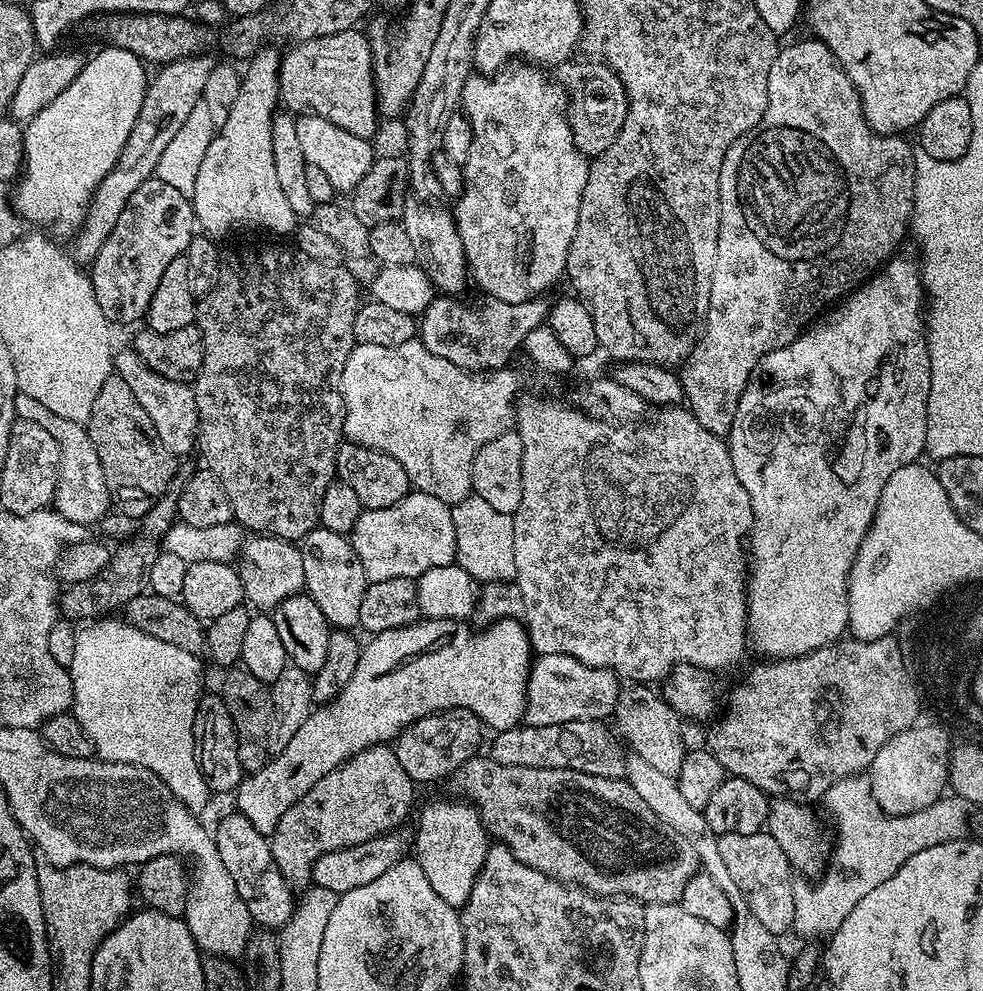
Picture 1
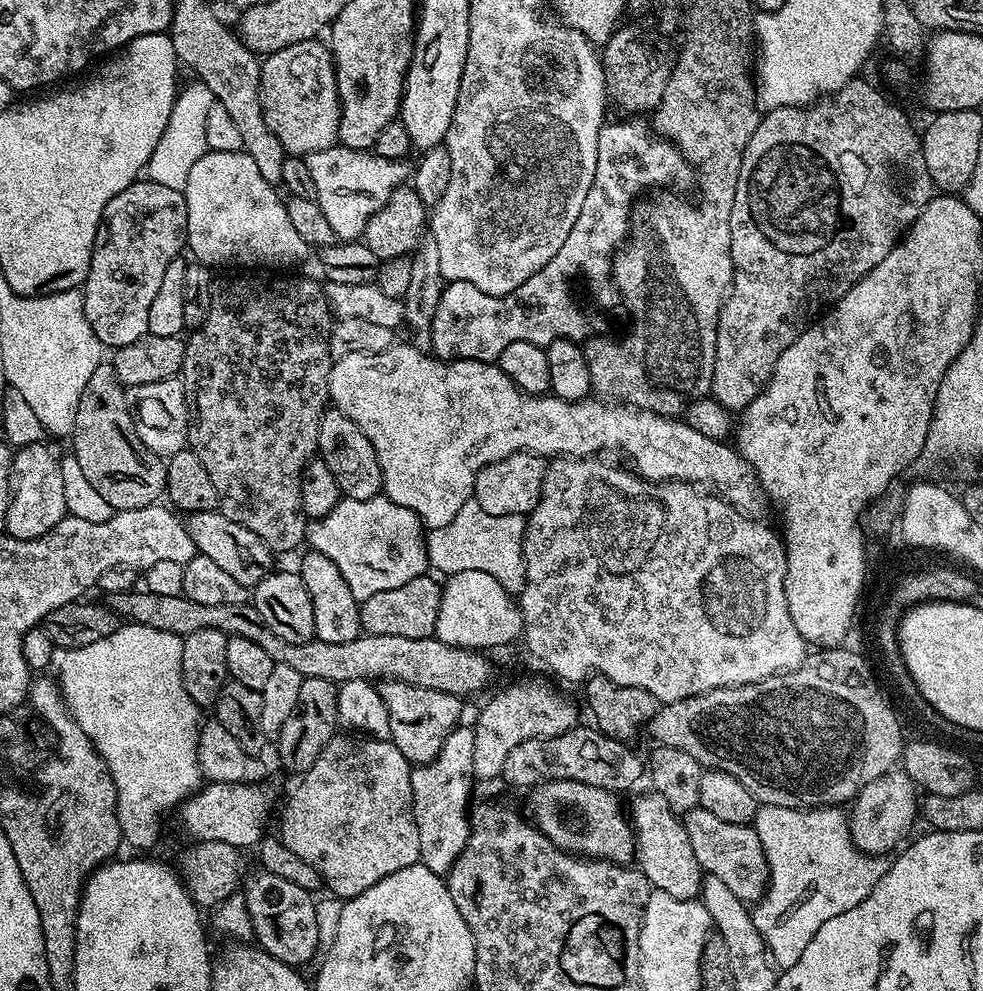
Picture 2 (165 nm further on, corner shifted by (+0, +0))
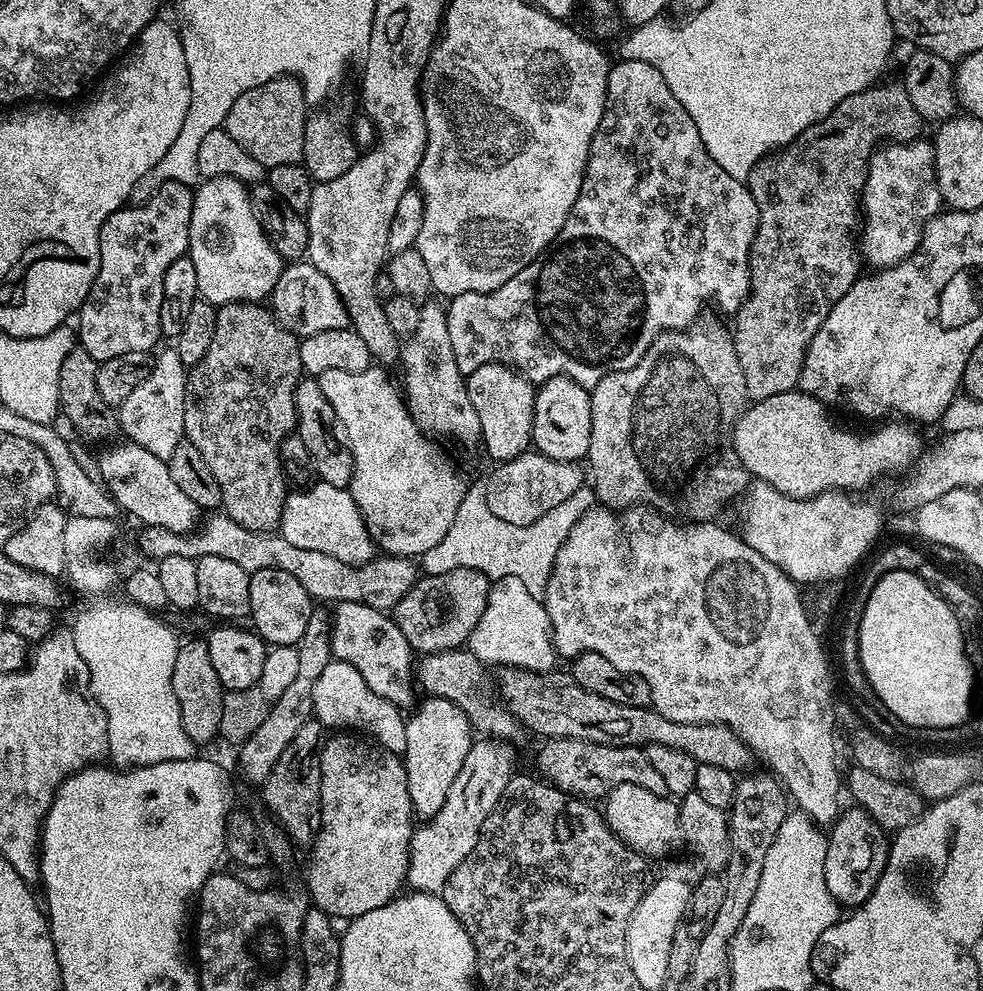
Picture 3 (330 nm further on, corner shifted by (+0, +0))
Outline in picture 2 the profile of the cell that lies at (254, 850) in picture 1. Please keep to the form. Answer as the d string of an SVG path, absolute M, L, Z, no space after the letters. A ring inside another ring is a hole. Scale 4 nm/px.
M255 871L249 876L247 873L242 880L244 908L250 914L255 943L283 964L301 966L312 959L315 961L321 946L315 921L317 901L313 893L294 886L294 882L286 882L286 878L278 878L278 874Z

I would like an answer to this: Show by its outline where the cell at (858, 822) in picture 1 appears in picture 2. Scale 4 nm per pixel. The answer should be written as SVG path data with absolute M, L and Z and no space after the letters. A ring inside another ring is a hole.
M760 804L756 810L754 827L768 859L768 891L764 893L763 900L755 905L752 921L766 942L772 963L777 969L783 970L794 966L794 962L802 958L806 942L810 942L817 930L830 922L830 918L838 918L838 914L854 910L854 906L867 898L870 890L882 882L890 860L887 855L867 856L854 847L848 835L848 816L840 806L801 810Z

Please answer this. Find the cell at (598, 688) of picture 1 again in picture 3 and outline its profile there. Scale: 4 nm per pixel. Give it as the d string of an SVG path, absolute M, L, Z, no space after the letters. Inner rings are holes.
M491 738L473 739L470 754L466 754L466 762L462 762L462 770L458 770L458 778L454 778L454 786L450 786L446 802L442 802L442 810L413 831L408 847L406 884L409 889L439 893L450 874L458 870L466 854L474 850L486 818L498 806L502 790L506 790L512 781L512 752L508 748L511 747L507 743Z

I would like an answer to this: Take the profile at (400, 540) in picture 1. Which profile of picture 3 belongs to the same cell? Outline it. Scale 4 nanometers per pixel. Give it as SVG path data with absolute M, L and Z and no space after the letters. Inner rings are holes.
M313 483L311 486L301 487L298 492L289 491L284 497L282 514L278 534L290 542L290 546L298 546L302 550L318 550L318 554L330 554L330 558L338 558L338 562L347 564L365 564L377 555L376 543L368 532L366 522L360 513L360 507L354 502L348 488L339 488L329 484Z

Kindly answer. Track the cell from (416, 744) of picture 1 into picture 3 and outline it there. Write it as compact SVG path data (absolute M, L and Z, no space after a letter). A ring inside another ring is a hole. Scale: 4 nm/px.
M342 602L333 609L330 612L330 646L333 657L354 666L374 694L381 695L396 708L411 709L418 700L413 680L414 653L410 642L406 642L402 635L402 630L398 630L396 621L387 611L366 606L362 602Z

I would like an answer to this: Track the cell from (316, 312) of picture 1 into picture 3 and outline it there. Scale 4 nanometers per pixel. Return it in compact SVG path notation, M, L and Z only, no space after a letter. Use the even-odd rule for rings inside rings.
M245 302L243 304L221 304L216 309L216 321L214 322L214 339L210 341L210 350L202 358L202 362L191 365L186 382L186 418L184 419L184 434L187 440L198 449L198 454L206 458L206 466L210 466L210 474L218 482L221 490L221 502L223 515L228 516L238 526L246 526L246 530L255 532L276 532L280 526L280 515L286 495L286 477L280 465L280 447L284 439L293 435L296 431L296 387L302 378L304 367L300 357L300 340L288 332L276 321L275 316L263 303Z

